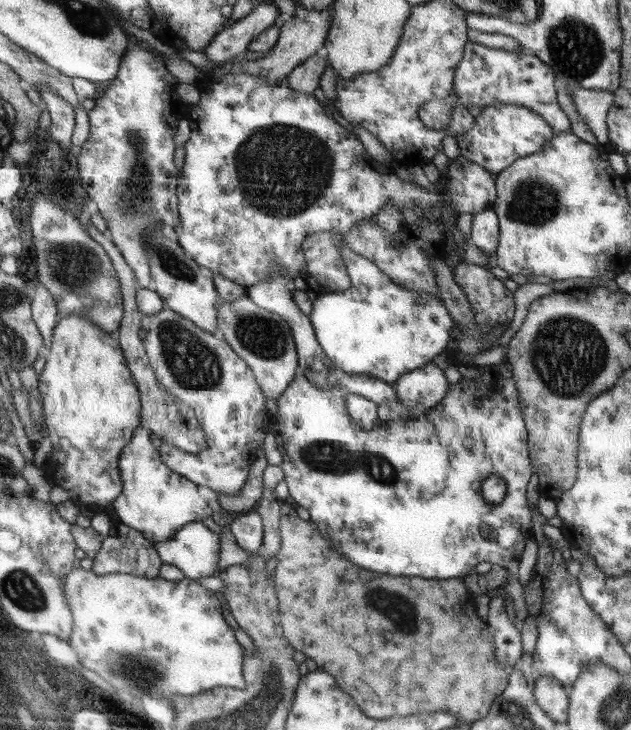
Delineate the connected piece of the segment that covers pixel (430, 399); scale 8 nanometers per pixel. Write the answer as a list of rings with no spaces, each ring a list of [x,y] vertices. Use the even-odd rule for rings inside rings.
[[[428,362],[424,367],[406,373],[392,385],[397,392],[397,400],[412,408],[412,412],[417,412],[416,407],[423,407],[428,410],[437,408],[441,400],[445,398],[446,391],[449,391],[452,383],[445,377],[444,370]]]

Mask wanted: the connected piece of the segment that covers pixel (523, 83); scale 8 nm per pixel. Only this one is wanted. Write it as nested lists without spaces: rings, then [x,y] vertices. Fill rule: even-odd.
[[[469,41],[464,56],[458,64],[454,76],[454,92],[444,100],[430,100],[422,104],[419,116],[426,128],[446,129],[453,122],[452,105],[460,101],[466,107],[469,104],[479,107],[502,105],[521,105],[538,113],[556,133],[571,132],[573,124],[568,120],[565,110],[558,105],[558,87],[556,70],[545,64],[541,58],[524,50],[493,49],[487,45]]]

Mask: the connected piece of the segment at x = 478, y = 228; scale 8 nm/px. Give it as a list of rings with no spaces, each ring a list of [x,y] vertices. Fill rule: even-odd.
[[[494,206],[472,217],[472,231],[470,240],[486,254],[494,255],[498,244],[498,215],[494,213]]]

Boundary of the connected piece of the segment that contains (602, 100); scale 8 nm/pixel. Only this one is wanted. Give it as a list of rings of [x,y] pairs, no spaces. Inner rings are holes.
[[[582,87],[570,88],[572,102],[586,126],[594,132],[599,144],[609,141],[607,116],[614,101],[612,92],[586,90]]]

